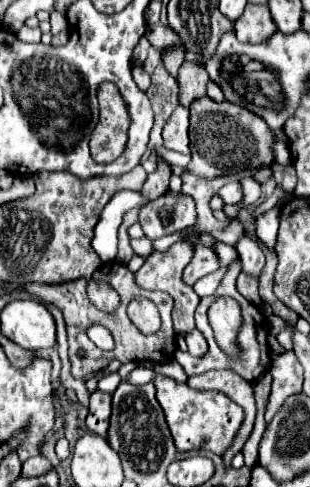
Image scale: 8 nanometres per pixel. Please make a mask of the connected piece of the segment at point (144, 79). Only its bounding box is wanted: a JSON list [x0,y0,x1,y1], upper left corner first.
[132,66,150,90]

